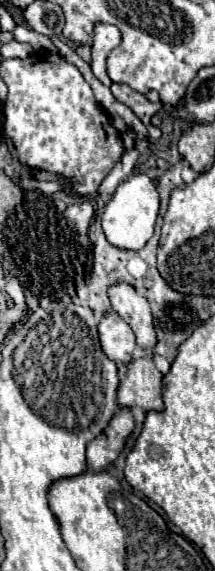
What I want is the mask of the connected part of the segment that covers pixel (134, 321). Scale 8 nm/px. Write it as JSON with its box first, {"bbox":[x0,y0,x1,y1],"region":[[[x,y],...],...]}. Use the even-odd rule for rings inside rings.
{"bbox":[108,282,156,350],"region":[[[114,282],[108,288],[108,296],[110,296],[112,308],[134,330],[138,346],[144,348],[144,350],[152,348],[156,344],[156,334],[154,334],[154,324],[152,324],[152,314],[150,314],[148,300],[144,296],[140,296],[126,282]]]}

